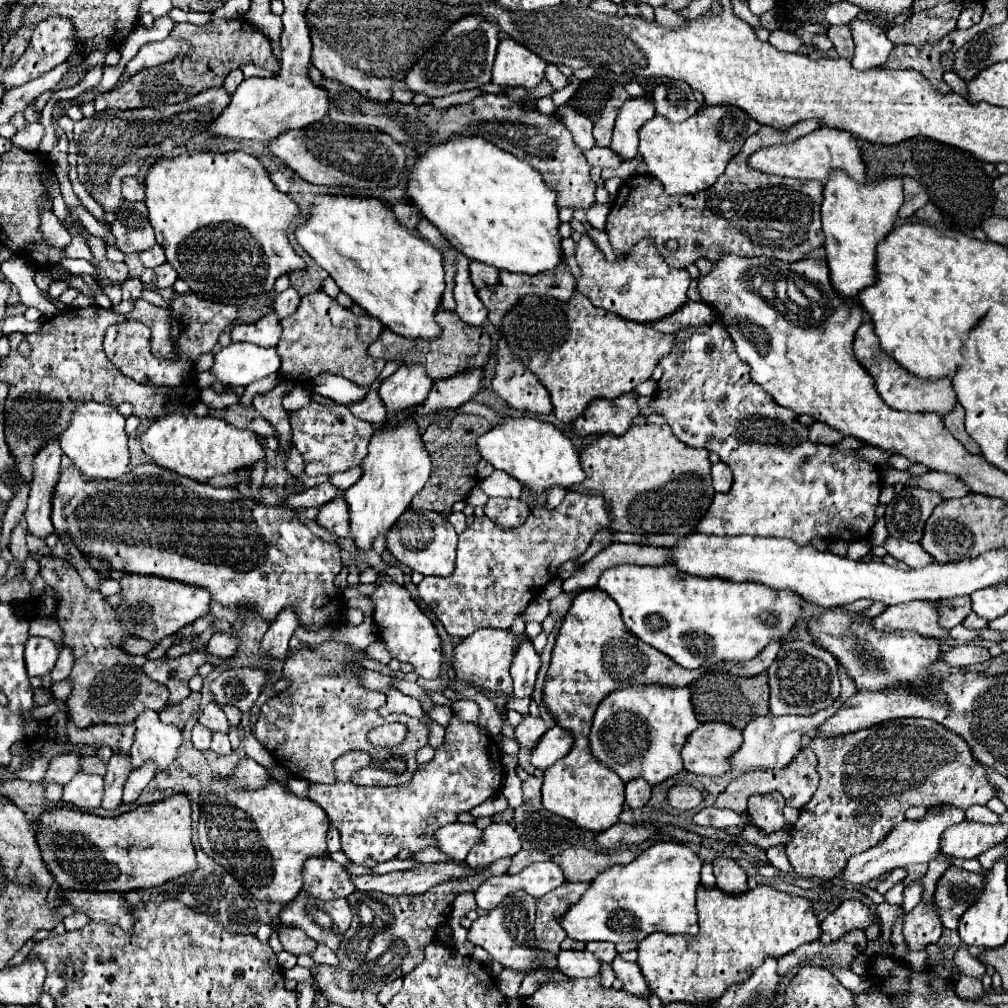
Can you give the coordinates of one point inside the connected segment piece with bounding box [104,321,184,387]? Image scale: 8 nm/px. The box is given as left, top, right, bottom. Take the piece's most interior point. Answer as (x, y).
(127, 344)

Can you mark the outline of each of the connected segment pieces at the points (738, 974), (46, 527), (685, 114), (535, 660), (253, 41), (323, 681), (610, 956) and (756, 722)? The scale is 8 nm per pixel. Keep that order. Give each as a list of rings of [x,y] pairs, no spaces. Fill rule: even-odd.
[[[758,885],[744,895],[724,895],[718,889],[698,887],[698,917],[700,917],[700,933],[696,937],[690,935],[650,935],[644,943],[638,945],[638,965],[650,987],[662,1003],[684,1001],[684,1003],[702,1003],[702,1001],[718,1001],[724,991],[734,983],[744,983],[754,973],[756,967],[764,963],[766,957],[782,957],[788,951],[804,943],[812,943],[820,939],[820,925],[812,909],[812,901],[796,895],[788,895],[776,891],[768,885]]]
[[[48,443],[34,459],[34,479],[30,483],[28,509],[24,513],[28,523],[28,533],[46,539],[54,533],[54,525],[50,519],[52,511],[52,495],[60,477],[60,459],[62,449],[58,443]]]
[[[672,81],[670,85],[658,85],[652,93],[652,99],[654,99],[656,113],[666,117],[672,123],[682,123],[690,119],[698,109],[704,107],[696,101],[692,89],[684,81]]]
[[[520,615],[516,617],[516,623],[510,627],[510,631],[520,641],[516,647],[516,655],[514,655],[516,667],[510,667],[510,673],[514,679],[514,695],[512,697],[516,697],[516,699],[532,695],[534,683],[536,683],[536,673],[540,669],[540,657],[534,651],[532,641],[526,639],[524,627],[526,627],[526,621]]]
[[[244,17],[238,19],[212,19],[206,25],[192,25],[192,23],[176,23],[172,29],[174,37],[190,39],[194,45],[190,55],[176,57],[170,63],[144,69],[130,77],[122,87],[104,93],[96,97],[96,111],[104,109],[138,109],[138,107],[164,107],[172,103],[180,103],[190,99],[192,95],[198,95],[206,89],[220,87],[226,79],[226,75],[234,69],[240,69],[248,63],[270,69],[274,73],[280,71],[280,63],[272,55],[270,41],[254,29]]]
[[[328,641],[318,645],[316,649],[306,649],[296,653],[292,659],[288,659],[284,665],[284,677],[292,681],[292,685],[286,690],[266,701],[260,709],[258,721],[254,725],[254,737],[272,753],[272,757],[290,773],[296,773],[294,777],[306,779],[312,783],[336,783],[336,773],[334,773],[334,759],[354,751],[354,749],[364,749],[368,751],[374,759],[382,761],[392,755],[402,755],[408,763],[408,769],[404,775],[396,775],[390,771],[380,769],[376,763],[352,773],[350,781],[356,785],[402,785],[410,783],[418,763],[416,763],[416,753],[424,745],[428,745],[428,727],[414,717],[408,715],[396,715],[394,717],[382,717],[378,709],[386,703],[386,695],[380,691],[368,691],[356,683],[354,671],[348,669],[350,661],[344,659],[342,653],[356,653],[348,645],[342,645],[338,641]],[[356,705],[360,705],[364,711],[362,715],[356,713]],[[384,723],[404,723],[408,733],[406,739],[400,747],[394,749],[384,749],[384,747],[374,747],[368,741],[368,731],[384,725]]]
[[[566,939],[566,945],[562,945],[562,949],[590,949],[590,953],[594,953],[598,959],[602,959],[604,963],[612,963],[616,957],[616,949],[614,943],[578,943],[578,947],[574,945],[574,941]],[[570,943],[570,945],[568,945]]]
[[[840,665],[838,673],[840,673],[840,679],[842,679],[842,695],[832,707],[828,707],[828,711],[818,711],[816,715],[810,715],[810,717],[774,717],[774,715],[766,715],[766,717],[752,719],[744,729],[744,743],[742,743],[740,751],[732,757],[732,769],[752,771],[752,769],[784,769],[784,767],[788,767],[802,749],[800,747],[802,737],[806,733],[814,731],[818,725],[822,725],[828,717],[832,717],[842,707],[844,699],[848,699],[856,693],[856,687],[854,687],[852,679],[848,677],[844,665]]]

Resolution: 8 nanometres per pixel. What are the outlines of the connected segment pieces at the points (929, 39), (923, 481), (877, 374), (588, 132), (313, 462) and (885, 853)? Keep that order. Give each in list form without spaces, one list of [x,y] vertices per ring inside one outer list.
[[[962,1],[952,9],[952,3],[936,5],[928,11],[914,13],[906,23],[894,25],[886,31],[888,39],[894,45],[910,43],[910,45],[922,45],[922,43],[936,43],[944,35],[948,35],[952,29],[956,29],[958,15],[962,9],[968,7],[968,1]]]
[[[924,473],[920,477],[912,477],[908,481],[908,487],[936,491],[942,495],[942,499],[964,497],[968,493],[968,487],[964,487],[964,483],[960,483],[954,475],[944,475],[944,473]]]
[[[864,321],[854,337],[854,355],[860,361],[860,365],[874,377],[876,389],[880,397],[894,409],[898,411],[910,411],[910,413],[938,413],[946,415],[954,409],[956,405],[956,391],[952,387],[950,379],[940,379],[936,383],[922,383],[922,379],[916,379],[910,375],[906,369],[902,369],[892,357],[888,357],[878,343],[878,337],[874,333],[874,323]]]
[[[568,105],[558,107],[556,115],[558,115],[558,117],[564,121],[564,125],[572,131],[572,135],[574,135],[574,143],[576,143],[582,151],[592,149],[592,147],[596,145],[592,135],[594,123],[593,121],[590,121],[588,117],[576,113],[576,111],[574,111],[572,107],[568,107]]]
[[[308,403],[300,411],[290,413],[294,445],[306,463],[306,475],[334,475],[358,467],[368,453],[368,441],[374,433],[372,425],[356,419],[344,405],[320,405]]]
[[[932,807],[928,809],[928,815],[920,821],[904,821],[900,825],[896,825],[892,829],[892,833],[888,835],[888,839],[884,839],[884,843],[878,843],[876,847],[860,853],[860,855],[854,855],[844,873],[840,875],[840,879],[846,879],[850,883],[870,883],[878,877],[882,877],[884,873],[890,873],[892,869],[898,869],[898,867],[908,867],[908,865],[914,865],[914,863],[928,863],[936,857],[940,857],[940,847],[938,847],[938,841],[940,841],[940,835],[956,825],[964,821],[964,811],[958,809],[958,807]]]

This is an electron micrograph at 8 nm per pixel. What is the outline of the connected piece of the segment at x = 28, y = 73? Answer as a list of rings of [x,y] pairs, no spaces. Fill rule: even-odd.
[[[46,19],[44,23],[40,23],[34,33],[32,39],[24,51],[24,55],[4,71],[4,81],[2,85],[6,89],[14,89],[20,87],[48,71],[52,71],[54,67],[58,67],[60,63],[64,63],[72,53],[76,51],[76,47],[72,47],[72,23],[68,23],[66,19]]]

